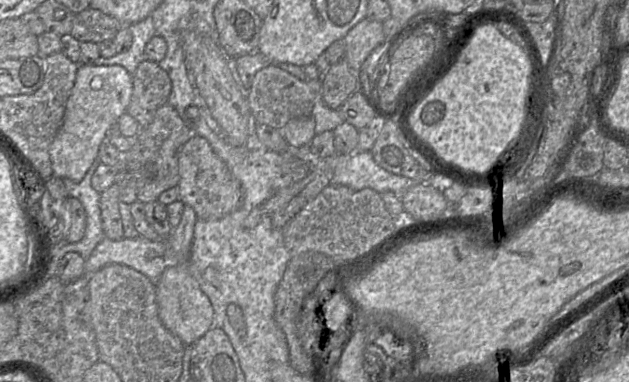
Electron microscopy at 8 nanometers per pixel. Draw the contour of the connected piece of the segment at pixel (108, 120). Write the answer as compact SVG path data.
M79 64L74 86L70 92L70 96L69 96L67 103L66 103L66 108L65 108L65 112L64 112L61 126L60 126L53 142L51 143L51 145L49 147L49 155L50 155L50 160L51 160L54 176L59 177L61 179L68 178L74 182L80 182L84 178L88 169L91 167L91 165L95 161L96 157L98 156L98 152L99 152L101 145L105 141L108 141L109 130L111 130L114 127L116 130L116 123L117 123L118 119L120 118L121 115L123 115L125 112L127 112L127 107L130 103L131 96L132 96L132 90L133 90L132 75L124 67L122 67L120 65L101 65L101 66L98 66L95 64Z

